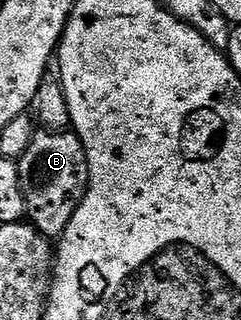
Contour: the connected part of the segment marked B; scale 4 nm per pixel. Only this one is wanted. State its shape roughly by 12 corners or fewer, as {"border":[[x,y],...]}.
{"border":[[34,130],[16,164],[28,222],[60,240],[89,187],[72,130]]}

